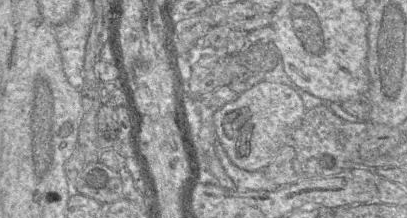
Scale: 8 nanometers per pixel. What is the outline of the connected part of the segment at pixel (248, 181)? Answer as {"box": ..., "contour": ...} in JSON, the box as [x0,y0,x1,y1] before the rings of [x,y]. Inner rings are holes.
{"box":[215,138,279,191],"contour":[[[216,138],[215,152],[222,167],[232,179],[238,191],[265,190],[276,191],[279,186],[271,181],[263,170],[246,171],[232,163],[223,146]]]}

